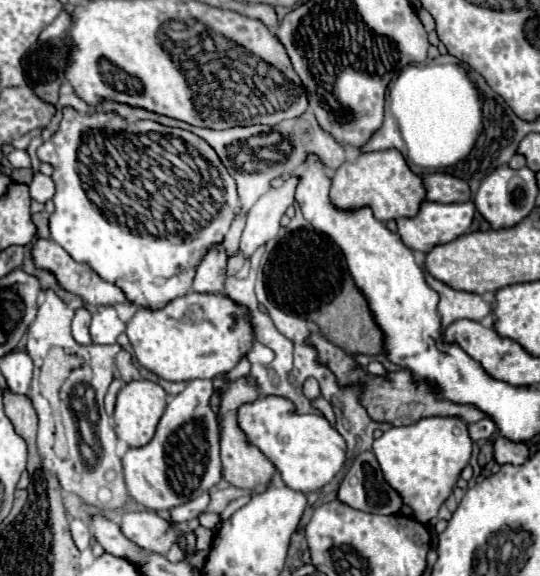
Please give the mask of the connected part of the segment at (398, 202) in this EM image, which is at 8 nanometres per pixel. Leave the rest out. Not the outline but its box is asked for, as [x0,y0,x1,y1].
[330,149,426,221]

